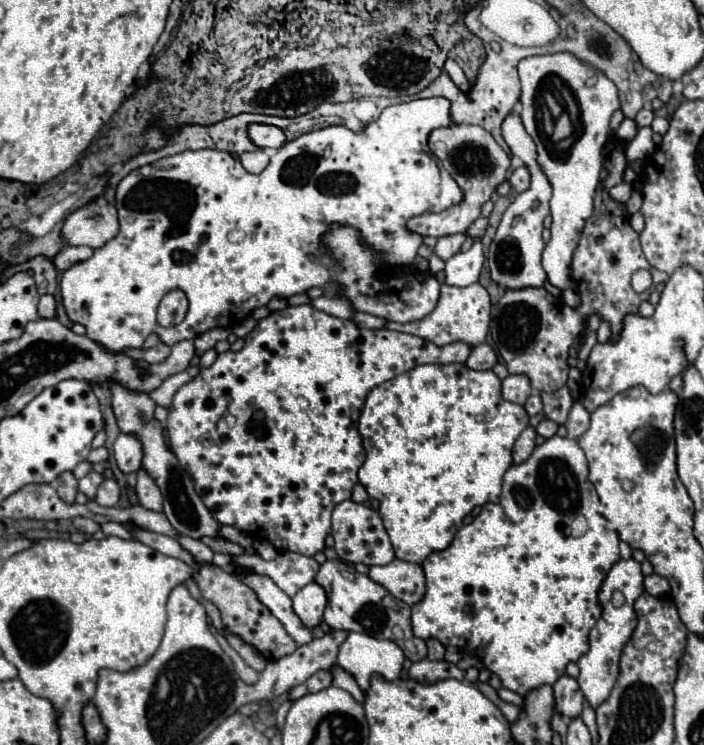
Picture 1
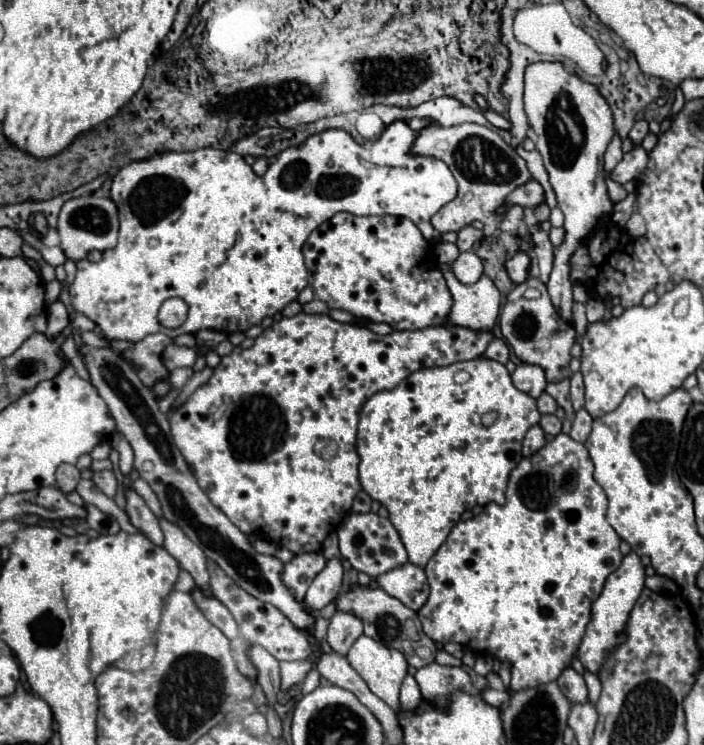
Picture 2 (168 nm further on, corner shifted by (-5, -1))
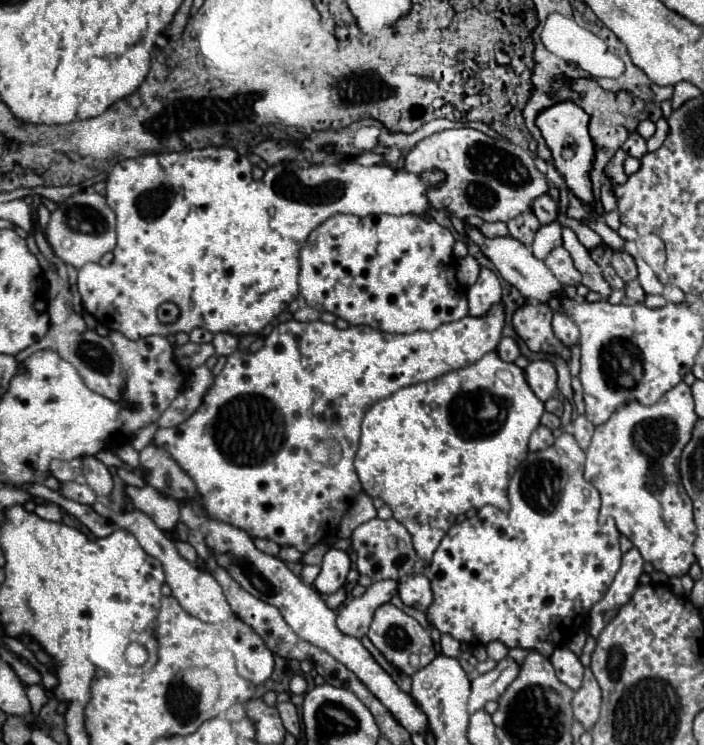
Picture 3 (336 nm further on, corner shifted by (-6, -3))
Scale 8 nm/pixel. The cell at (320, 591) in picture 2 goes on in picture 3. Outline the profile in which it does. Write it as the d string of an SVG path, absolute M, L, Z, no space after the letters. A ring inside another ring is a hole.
M328 550L324 560L322 560L322 570L318 574L318 578L314 580L314 588L322 594L334 594L346 580L350 570L350 558L344 550Z

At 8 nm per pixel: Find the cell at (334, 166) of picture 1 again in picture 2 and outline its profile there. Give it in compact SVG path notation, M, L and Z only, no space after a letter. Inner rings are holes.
M393 122L391 126L385 128L385 132L381 134L379 140L375 140L373 144L357 144L345 130L325 130L319 134L309 136L301 146L297 148L287 148L283 150L277 160L269 166L269 170L261 176L257 176L251 166L243 160L243 156L235 154L233 150L217 150L217 148L201 148L201 150L193 150L193 152L161 152L161 154L153 154L145 160L137 160L131 162L123 168L119 168L119 172L113 178L111 184L111 200L115 202L117 210L119 210L119 242L113 250L105 250L103 252L103 260L101 262L89 262L89 260L81 260L77 262L77 276L75 282L69 286L69 294L71 294L71 304L77 312L85 314L87 318L91 318L97 326L101 326L105 338L115 338L115 340L129 340L129 342L139 342L141 338L155 334L155 332L163 332L171 338L179 336L179 334L195 334L201 328L211 328L223 334L235 334L235 332L247 332L251 326L261 324L263 318L267 316L275 316L277 312L281 312L289 302L293 302L299 292L307 286L307 270L303 264L303 254L301 254L301 246L305 244L305 240L309 238L309 234L323 222L327 222L333 214L337 212L351 212L357 216L371 216L371 214L393 214L393 216L405 216L409 220L415 222L415 226L423 232L425 238L433 238L433 226L431 226L431 216L445 206L445 202L451 202L457 194L457 182L451 174L451 170L447 168L445 162L435 160L435 158L421 158L421 156L411 156L411 144L415 140L415 130L407 124L407 122ZM179 296L185 300L185 304L189 306L189 314L183 326L175 328L175 330L165 330L163 326L155 326L157 324L157 310L163 304L163 300Z

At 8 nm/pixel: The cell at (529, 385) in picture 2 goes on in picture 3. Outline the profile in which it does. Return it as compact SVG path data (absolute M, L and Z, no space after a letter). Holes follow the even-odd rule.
M536 360L530 362L524 370L526 374L526 382L530 386L530 390L542 400L546 402L550 396L556 394L556 370L548 360Z

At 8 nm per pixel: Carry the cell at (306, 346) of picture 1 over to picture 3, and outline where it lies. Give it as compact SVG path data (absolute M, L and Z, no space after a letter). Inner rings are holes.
M502 304L494 306L482 318L466 316L458 322L442 324L440 328L436 328L432 332L418 330L418 332L412 332L412 334L386 334L386 332L374 330L370 326L350 326L346 330L340 330L334 324L326 324L322 320L316 320L316 322L298 322L298 320L282 322L268 334L268 338L264 340L264 346L258 352L236 350L234 354L230 354L228 360L226 360L226 366L214 378L214 384L206 392L200 408L188 420L184 420L178 426L158 428L158 432L154 434L154 444L164 446L172 454L172 458L182 466L182 470L196 482L196 488L202 496L202 504L204 504L208 516L214 516L216 520L226 520L228 524L242 528L244 532L248 532L250 538L268 538L268 540L274 540L276 544L280 544L280 546L294 546L300 552L308 552L320 540L324 540L326 536L336 532L336 528L338 528L342 516L346 514L352 498L356 498L362 492L360 480L358 480L356 470L354 470L354 456L356 456L358 442L360 442L360 422L364 418L364 412L374 402L388 398L390 394L394 394L396 390L400 390L404 386L434 380L434 378L438 378L446 372L452 372L452 370L458 370L458 368L464 368L464 366L478 362L486 352L496 350L496 346L502 338L502 326L504 326Z

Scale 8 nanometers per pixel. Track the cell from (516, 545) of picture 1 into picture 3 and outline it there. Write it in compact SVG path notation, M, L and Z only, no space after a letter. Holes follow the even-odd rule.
M562 432L554 446L528 454L518 466L508 486L510 512L500 512L498 508L486 505L476 516L466 518L448 530L426 568L434 592L434 602L426 610L430 626L456 640L472 640L482 646L498 640L506 648L538 650L542 656L550 658L558 642L564 640L562 632L566 632L566 624L572 624L574 628L584 624L586 612L590 612L596 600L600 600L610 588L614 574L620 568L622 552L618 546L620 532L616 530L614 520L598 524L600 496L598 490L584 480L582 468L584 450L576 444L572 434ZM548 464L554 466L554 480L558 482L558 490L554 490L552 496L548 496L542 484Z

